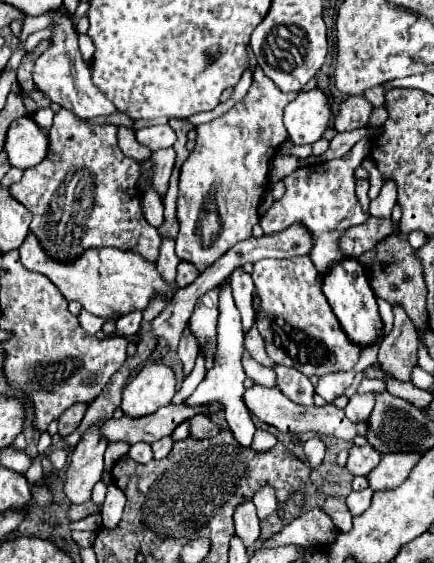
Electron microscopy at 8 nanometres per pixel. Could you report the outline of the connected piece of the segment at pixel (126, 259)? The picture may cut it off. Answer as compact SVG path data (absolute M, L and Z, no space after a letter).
M27 234L25 242L19 248L19 254L25 268L41 270L41 274L45 274L57 286L57 290L61 290L65 300L77 300L87 312L103 318L109 318L113 314L129 314L133 310L143 312L153 294L165 294L165 290L169 290L169 286L165 286L165 280L157 272L155 264L143 260L139 254L125 252L119 248L89 248L73 260L55 262L41 248L37 236Z

